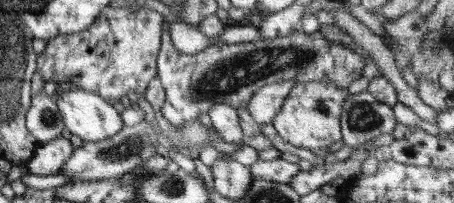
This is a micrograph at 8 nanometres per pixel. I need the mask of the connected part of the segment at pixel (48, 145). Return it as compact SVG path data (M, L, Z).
M62 136L40 143L32 158L26 162L29 173L38 176L61 174L64 164L72 156L74 149L70 139Z

